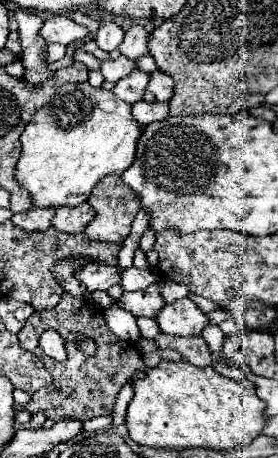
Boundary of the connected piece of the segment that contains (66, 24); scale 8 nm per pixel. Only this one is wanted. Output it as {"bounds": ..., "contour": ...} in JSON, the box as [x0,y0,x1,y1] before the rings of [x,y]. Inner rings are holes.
{"bounds":[39,16,87,46],"contour":[[[51,16],[43,22],[43,28],[39,32],[45,42],[59,42],[63,46],[83,38],[87,34],[87,28],[75,24],[71,18],[67,16]]]}

